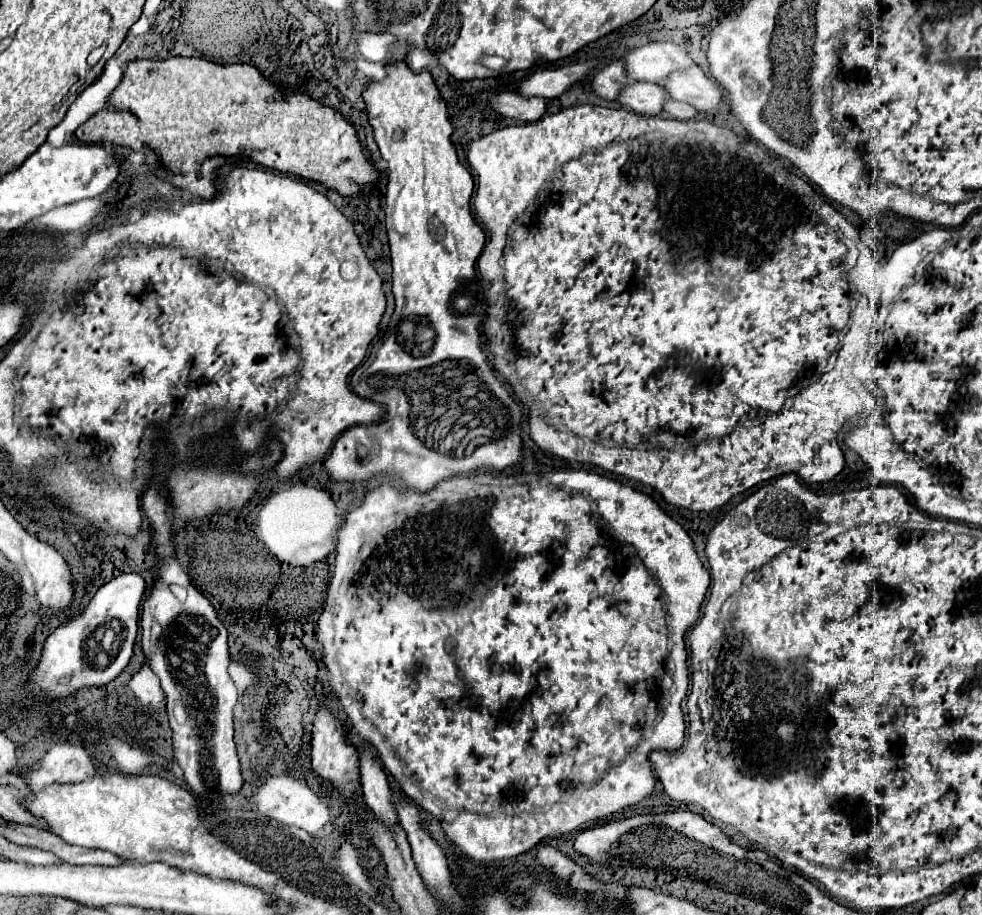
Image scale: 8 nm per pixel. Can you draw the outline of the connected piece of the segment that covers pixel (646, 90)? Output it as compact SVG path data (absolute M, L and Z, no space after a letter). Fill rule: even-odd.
M634 82L624 88L624 92L618 96L618 102L644 116L658 116L664 112L664 100L670 100L668 90L664 86L656 86L650 82Z

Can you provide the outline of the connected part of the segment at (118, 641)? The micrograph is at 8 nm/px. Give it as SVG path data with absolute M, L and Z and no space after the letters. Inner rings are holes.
M122 574L104 584L90 604L68 622L60 624L44 642L42 658L30 676L40 700L62 698L84 686L112 682L130 662L138 630L138 610L146 582L138 574Z

